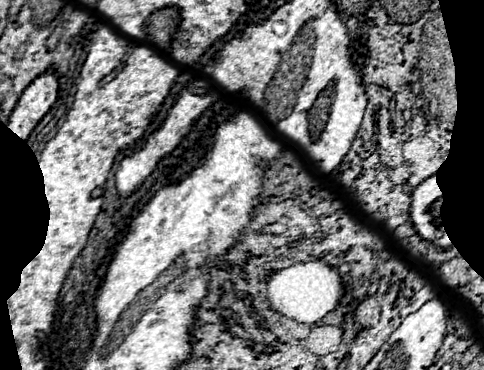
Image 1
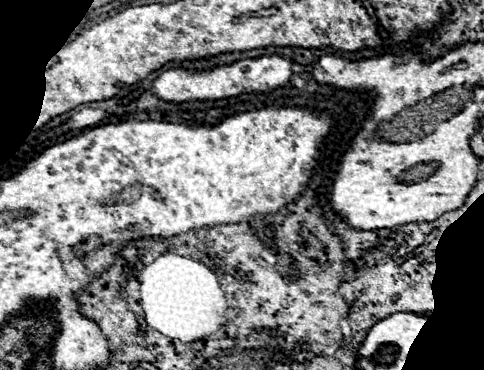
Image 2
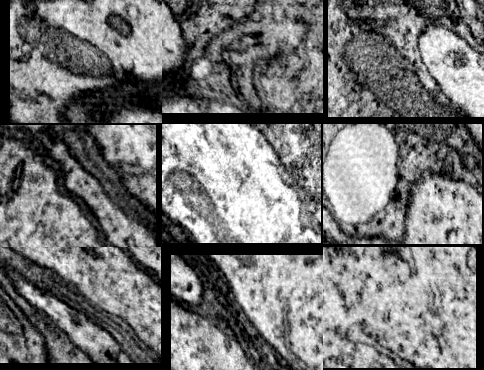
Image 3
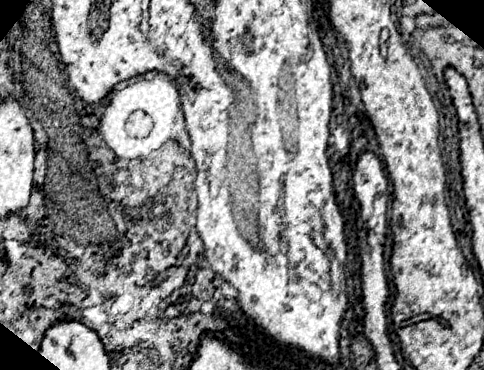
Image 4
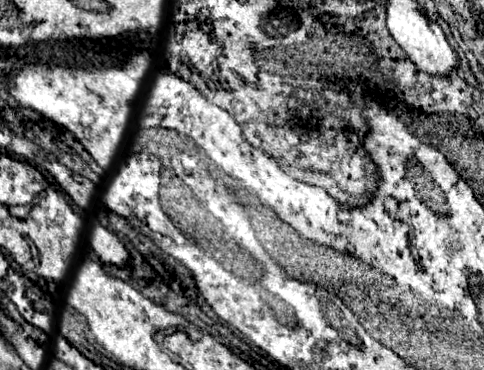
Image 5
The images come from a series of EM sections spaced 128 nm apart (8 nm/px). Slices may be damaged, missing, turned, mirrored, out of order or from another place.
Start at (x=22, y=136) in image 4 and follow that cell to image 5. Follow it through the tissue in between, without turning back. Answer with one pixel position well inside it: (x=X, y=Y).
(x=426, y=44)

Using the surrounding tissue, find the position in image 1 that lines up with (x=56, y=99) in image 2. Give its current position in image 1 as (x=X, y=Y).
(x=54, y=250)

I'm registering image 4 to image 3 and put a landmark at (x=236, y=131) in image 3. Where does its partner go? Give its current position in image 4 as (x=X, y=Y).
(x=218, y=229)

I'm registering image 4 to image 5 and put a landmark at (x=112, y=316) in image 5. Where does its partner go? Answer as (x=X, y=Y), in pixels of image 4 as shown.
(x=414, y=144)

